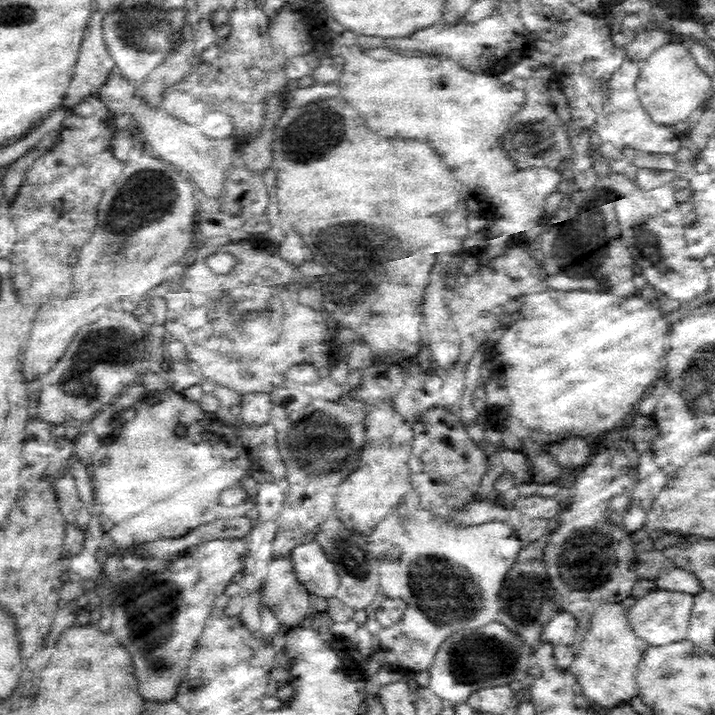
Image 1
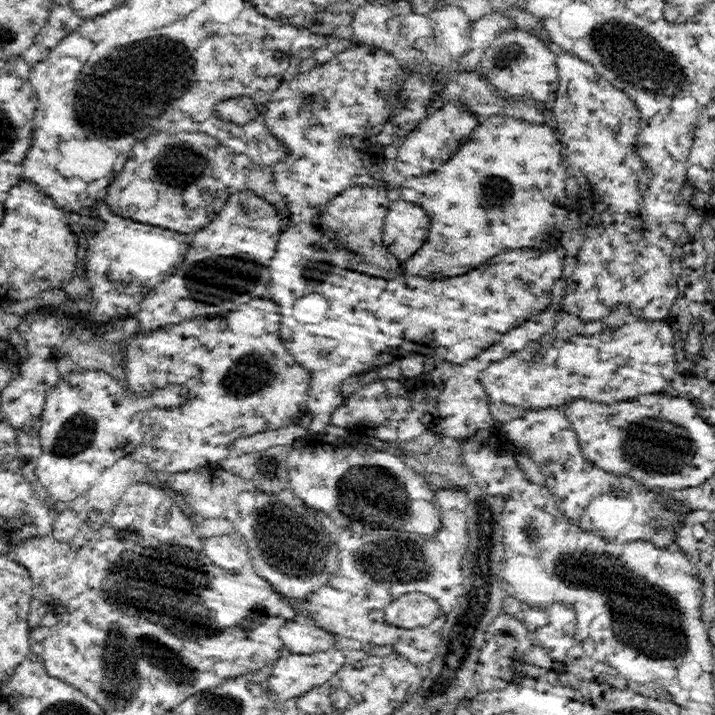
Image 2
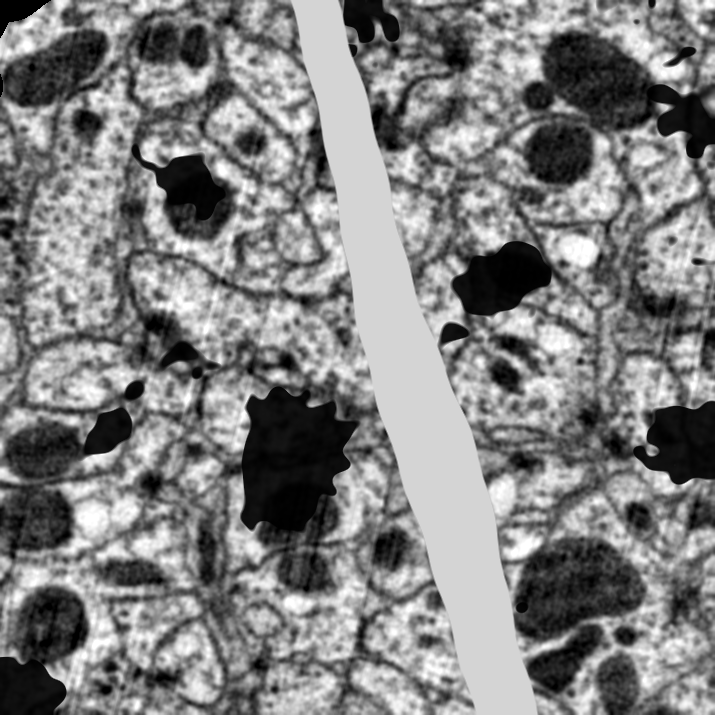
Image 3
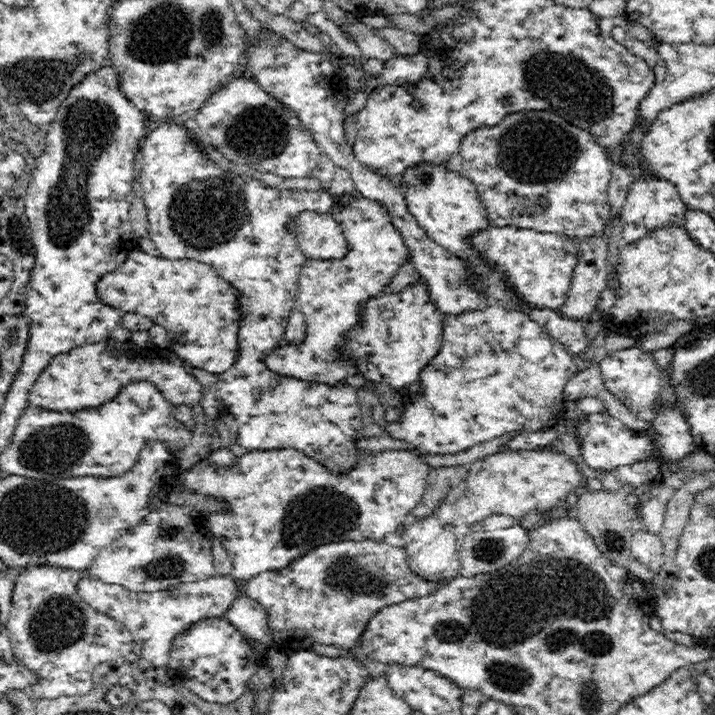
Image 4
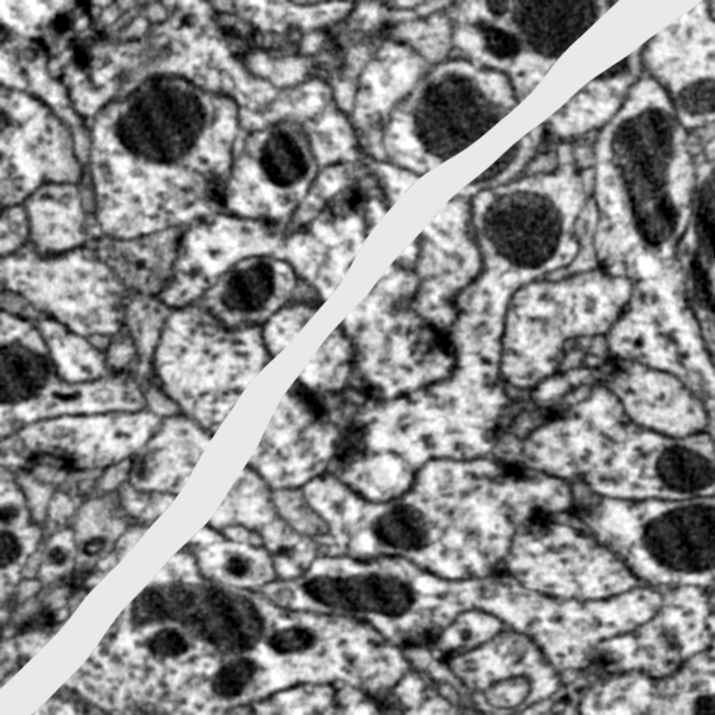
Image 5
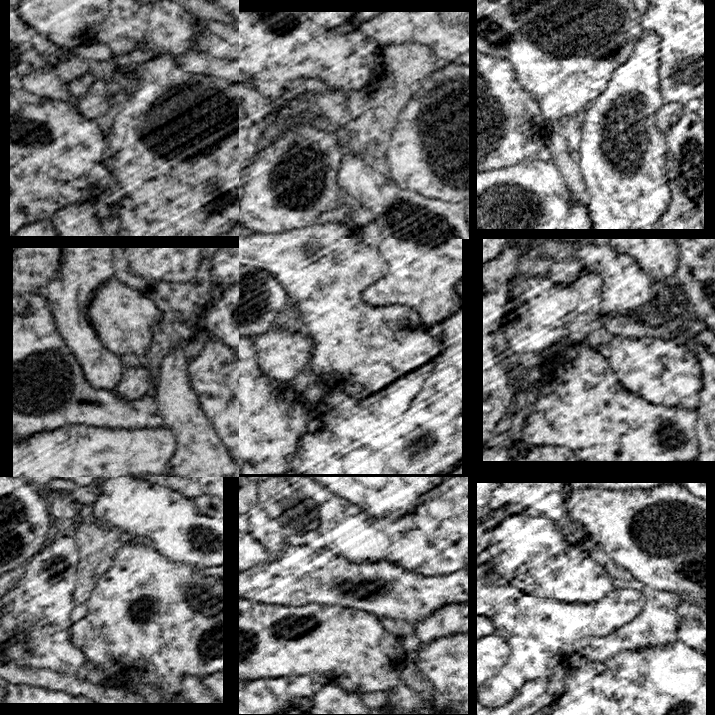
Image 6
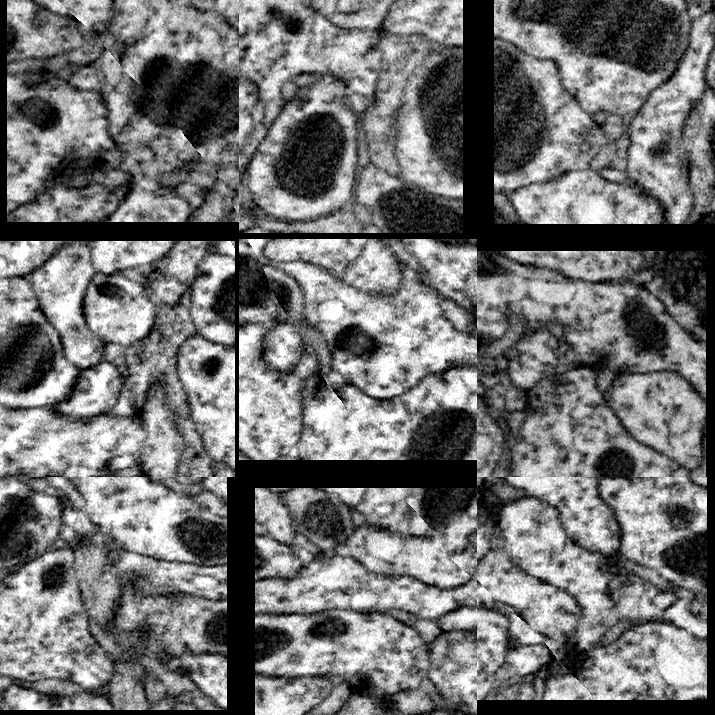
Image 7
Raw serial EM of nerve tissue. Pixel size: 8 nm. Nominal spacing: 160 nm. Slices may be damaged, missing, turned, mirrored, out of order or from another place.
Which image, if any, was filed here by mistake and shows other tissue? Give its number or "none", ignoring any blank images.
1

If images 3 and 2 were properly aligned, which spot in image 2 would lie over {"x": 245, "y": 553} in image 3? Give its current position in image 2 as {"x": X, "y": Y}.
{"x": 444, "y": 546}

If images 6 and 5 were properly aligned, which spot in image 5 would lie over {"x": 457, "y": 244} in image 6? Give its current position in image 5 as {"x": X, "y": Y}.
{"x": 485, "y": 259}

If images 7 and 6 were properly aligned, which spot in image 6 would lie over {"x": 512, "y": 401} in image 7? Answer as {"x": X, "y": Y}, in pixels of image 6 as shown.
{"x": 519, "y": 362}

